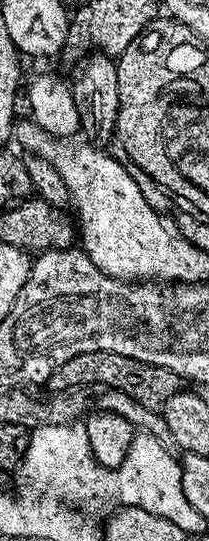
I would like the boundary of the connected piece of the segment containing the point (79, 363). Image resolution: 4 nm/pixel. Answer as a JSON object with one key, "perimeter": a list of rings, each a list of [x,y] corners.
{"perimeter":[[[82,352],[82,356],[74,356],[71,360],[66,360],[62,368],[55,370],[48,377],[46,386],[52,392],[72,390],[76,387],[91,388],[90,386],[121,390],[138,404],[159,411],[166,404],[166,400],[170,400],[170,396],[180,393],[182,379],[174,372],[170,372],[170,368],[142,364],[138,360],[130,360],[130,356],[118,356],[114,352]]]}

